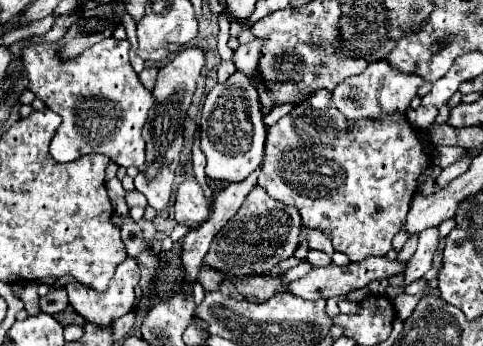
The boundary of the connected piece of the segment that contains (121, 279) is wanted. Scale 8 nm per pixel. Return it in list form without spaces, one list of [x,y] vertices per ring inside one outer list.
[[[125,259],[123,263],[117,265],[117,271],[107,287],[107,291],[93,291],[81,283],[71,283],[67,285],[67,295],[69,295],[69,305],[73,307],[73,311],[81,317],[85,317],[87,323],[95,323],[99,327],[109,327],[109,323],[113,323],[117,317],[123,317],[125,313],[129,313],[135,305],[135,285],[139,283],[139,267],[135,263],[135,259]]]

